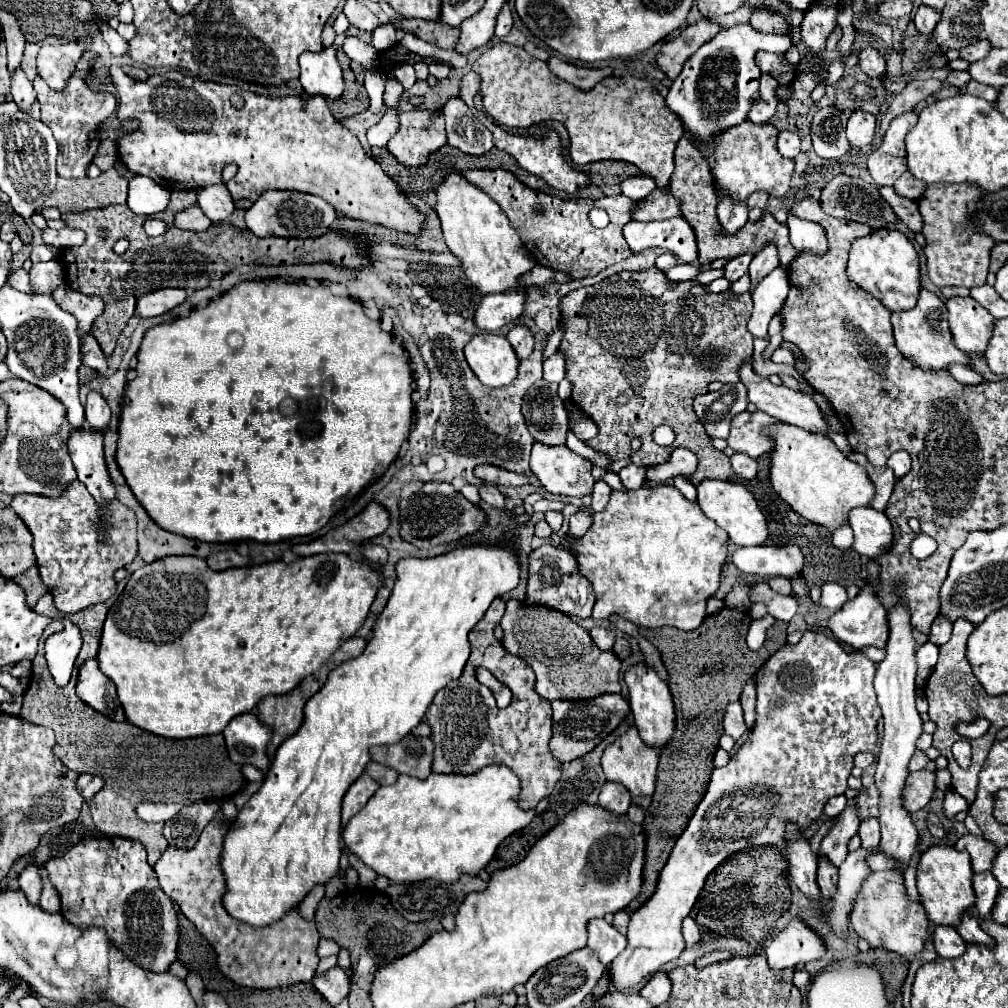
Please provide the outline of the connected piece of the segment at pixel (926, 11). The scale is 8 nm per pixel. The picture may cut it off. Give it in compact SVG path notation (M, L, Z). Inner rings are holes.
M920 5L918 11L916 11L916 15L914 15L914 25L924 35L930 35L934 31L934 27L936 27L938 21L940 21L940 13L934 11L934 9L930 9L930 7L926 7L926 5Z

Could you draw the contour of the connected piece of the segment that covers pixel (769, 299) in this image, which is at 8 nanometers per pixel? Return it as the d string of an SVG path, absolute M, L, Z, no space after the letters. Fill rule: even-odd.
M776 267L754 287L754 311L748 321L748 331L752 333L752 337L768 337L768 323L774 317L774 313L780 311L780 303L784 303L788 289L790 283L784 267Z

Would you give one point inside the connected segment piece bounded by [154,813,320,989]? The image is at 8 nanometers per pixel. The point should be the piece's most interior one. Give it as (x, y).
(285, 953)

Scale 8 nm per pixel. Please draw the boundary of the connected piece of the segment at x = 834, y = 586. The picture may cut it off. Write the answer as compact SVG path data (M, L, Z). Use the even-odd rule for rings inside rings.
M826 583L822 585L822 595L818 607L824 611L838 611L848 601L846 589L838 583Z

